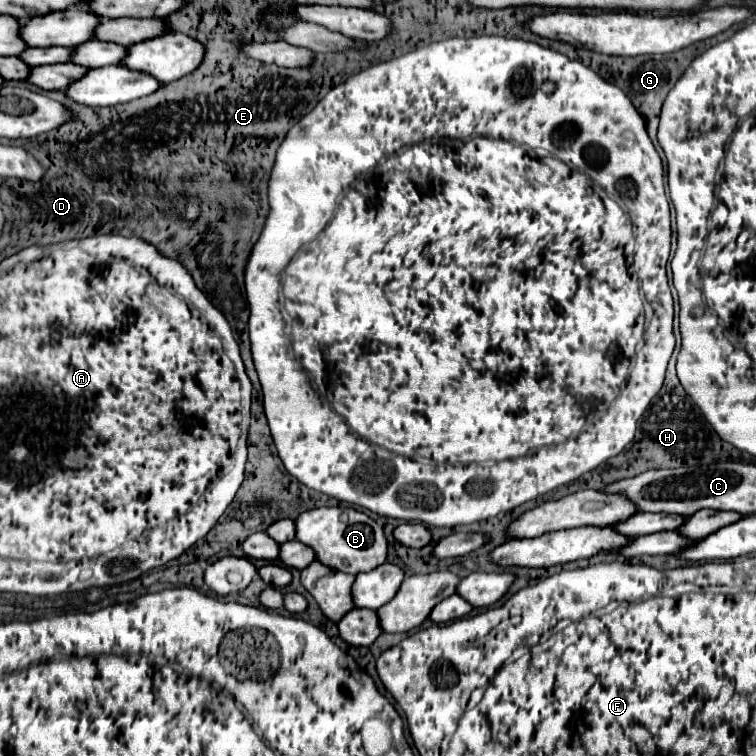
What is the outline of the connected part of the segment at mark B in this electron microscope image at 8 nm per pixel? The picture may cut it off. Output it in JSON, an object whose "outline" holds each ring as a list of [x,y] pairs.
{"outline":[[[314,508],[296,520],[296,538],[314,548],[318,560],[346,574],[370,572],[386,562],[388,540],[382,526],[358,508]]]}

